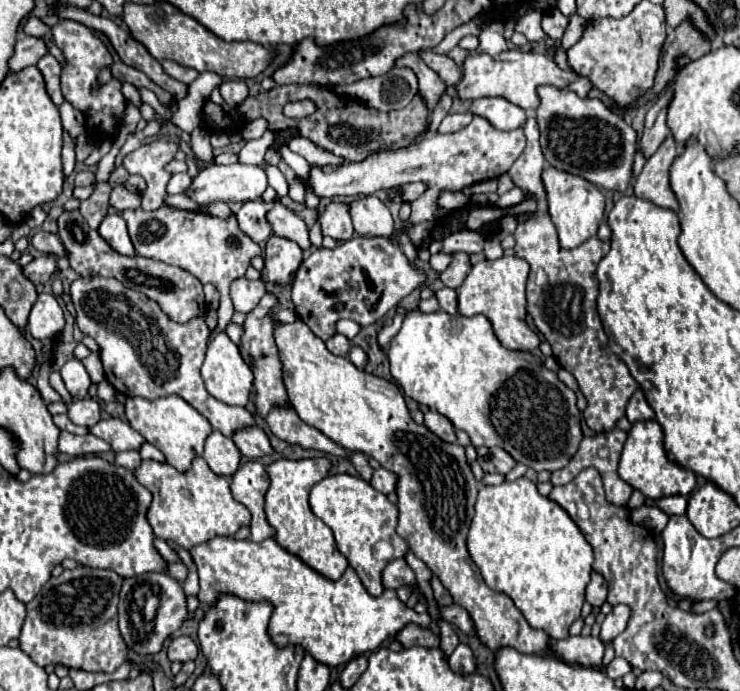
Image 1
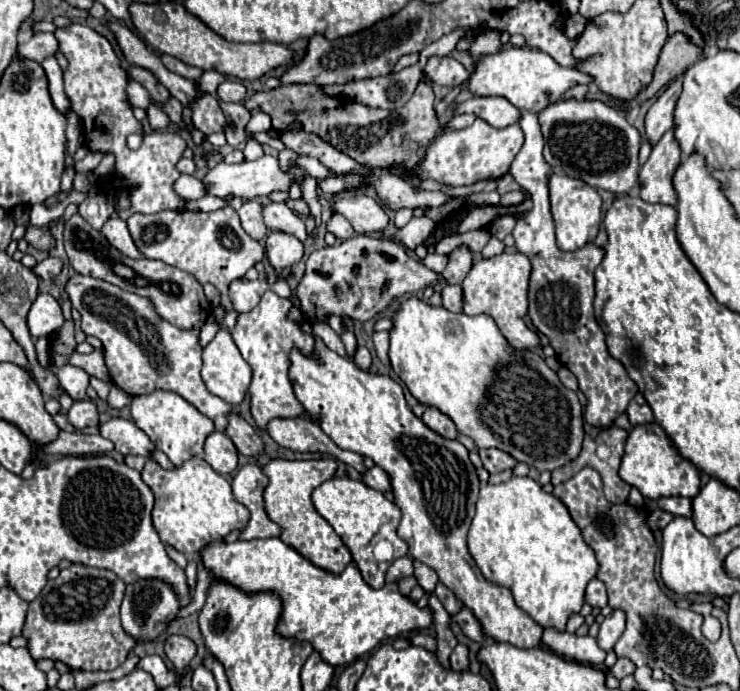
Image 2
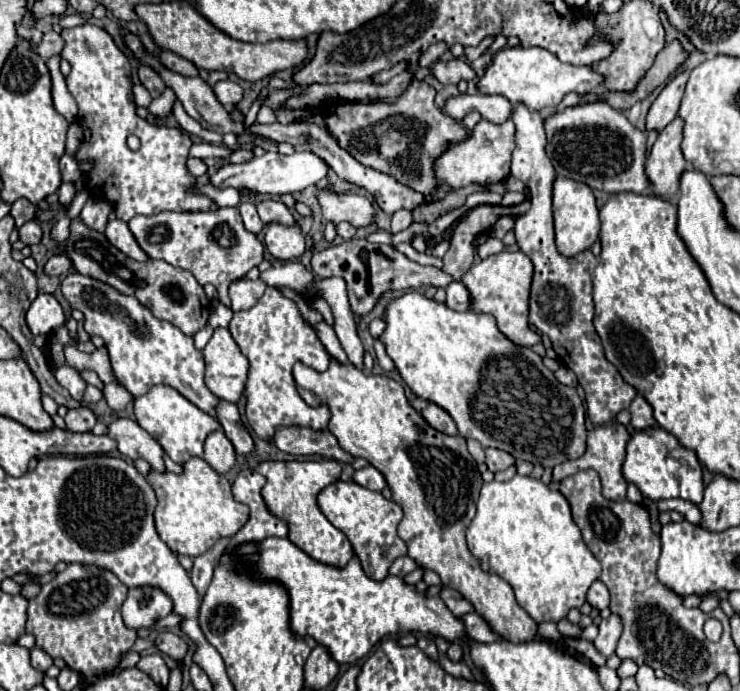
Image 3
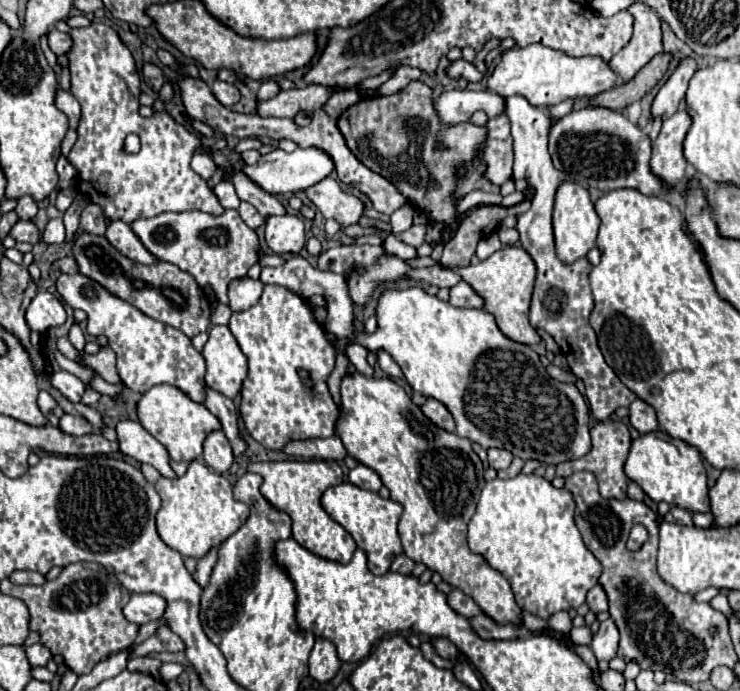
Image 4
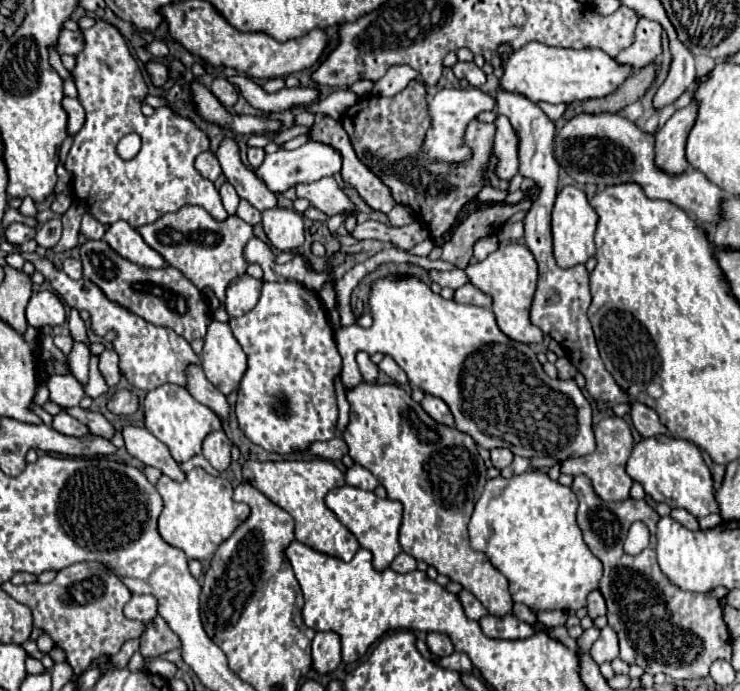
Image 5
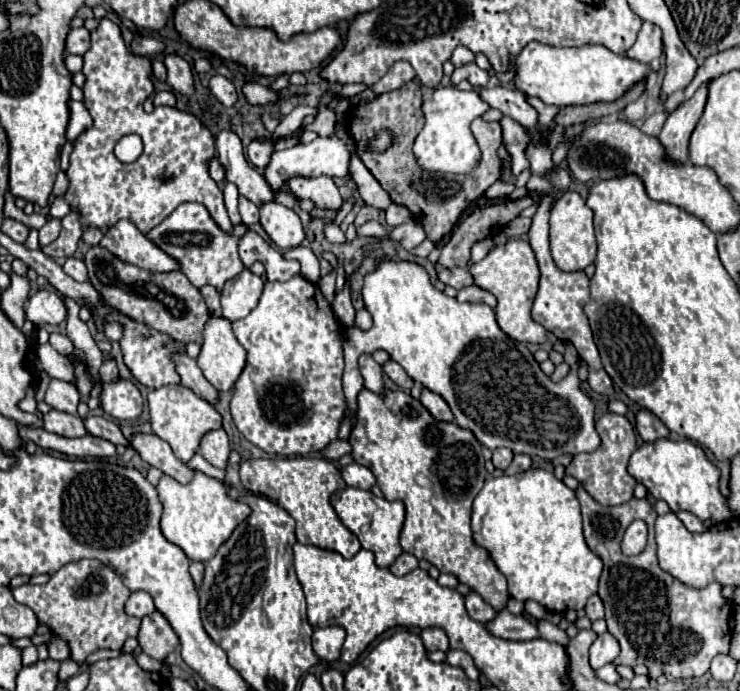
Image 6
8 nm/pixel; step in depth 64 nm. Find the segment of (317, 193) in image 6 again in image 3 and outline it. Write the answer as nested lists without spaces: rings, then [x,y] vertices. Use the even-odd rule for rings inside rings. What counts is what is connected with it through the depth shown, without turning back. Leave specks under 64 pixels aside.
[[[332,188],[318,190],[318,202],[326,220],[350,222],[356,228],[374,222],[374,206],[368,198],[358,194],[336,194]]]

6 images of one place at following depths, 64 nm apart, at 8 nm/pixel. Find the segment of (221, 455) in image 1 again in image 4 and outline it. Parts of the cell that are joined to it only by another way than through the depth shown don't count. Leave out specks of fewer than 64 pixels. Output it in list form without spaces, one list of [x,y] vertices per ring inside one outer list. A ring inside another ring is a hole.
[[[216,430],[216,432],[208,434],[208,438],[204,440],[204,454],[202,454],[202,458],[218,474],[226,472],[232,466],[232,462],[234,462],[232,448],[230,448],[228,438],[226,438],[226,434],[222,430]]]

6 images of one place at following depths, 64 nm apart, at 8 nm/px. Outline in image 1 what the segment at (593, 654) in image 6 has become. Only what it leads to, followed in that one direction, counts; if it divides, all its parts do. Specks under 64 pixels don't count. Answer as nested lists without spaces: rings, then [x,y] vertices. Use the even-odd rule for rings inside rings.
[[[626,604],[614,606],[612,612],[606,616],[606,620],[602,622],[602,630],[600,630],[600,640],[604,644],[610,644],[620,632],[624,632],[626,624],[630,618],[630,608]]]

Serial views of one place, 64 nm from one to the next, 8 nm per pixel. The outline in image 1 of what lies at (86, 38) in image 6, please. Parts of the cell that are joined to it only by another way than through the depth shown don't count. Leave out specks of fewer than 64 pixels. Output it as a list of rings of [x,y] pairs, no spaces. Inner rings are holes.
[[[26,38],[26,40],[18,40],[16,48],[14,48],[14,56],[8,62],[10,72],[18,72],[20,68],[26,68],[30,64],[36,64],[42,56],[48,54],[48,46],[44,38]]]

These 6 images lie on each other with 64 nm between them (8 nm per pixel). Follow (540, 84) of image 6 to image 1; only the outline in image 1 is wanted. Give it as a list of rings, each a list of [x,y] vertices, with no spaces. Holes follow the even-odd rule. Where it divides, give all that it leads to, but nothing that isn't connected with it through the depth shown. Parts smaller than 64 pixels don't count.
[[[504,50],[496,56],[472,52],[466,58],[462,70],[464,70],[464,76],[462,76],[460,84],[456,86],[458,96],[462,100],[500,96],[500,98],[506,98],[524,110],[536,110],[540,106],[540,96],[536,92],[538,86],[546,84],[546,86],[554,86],[554,88],[564,90],[574,80],[578,80],[578,74],[574,70],[558,68],[550,56],[536,54],[536,52],[524,52],[524,50]]]

